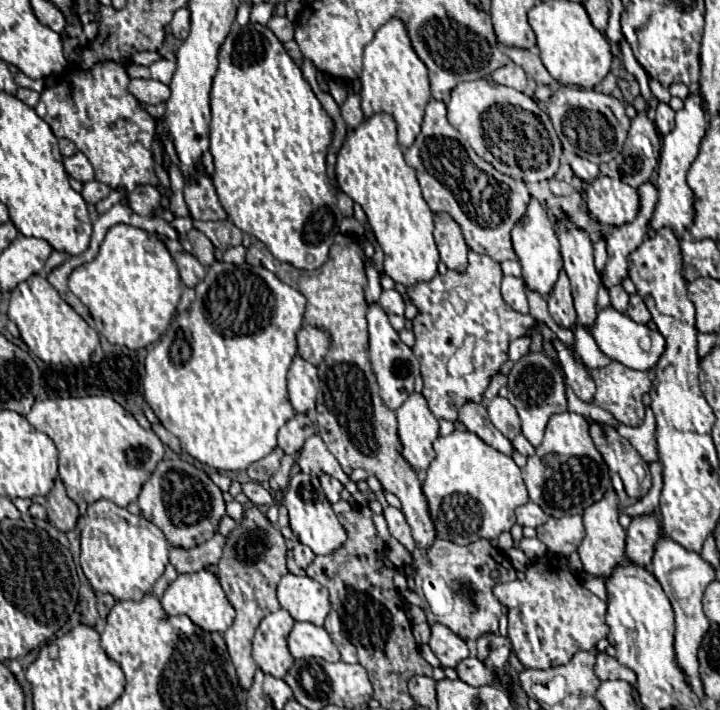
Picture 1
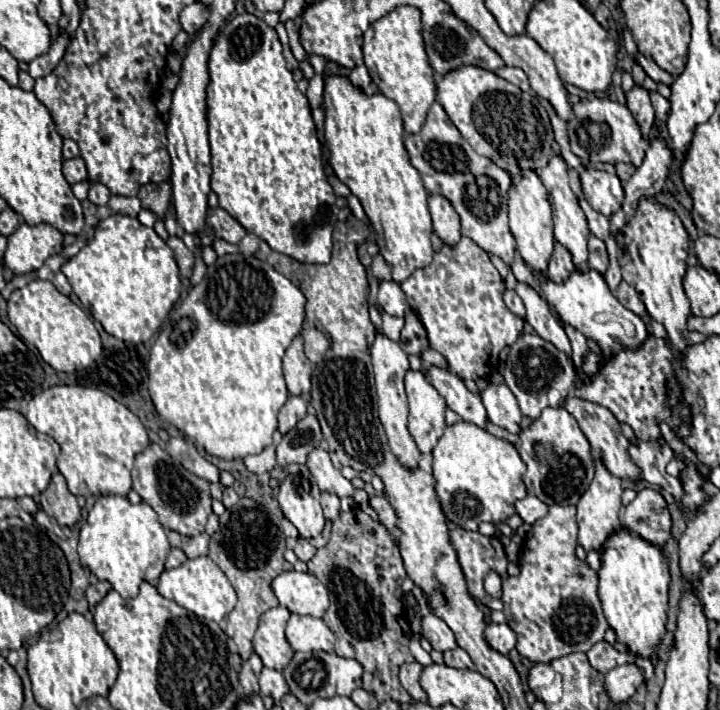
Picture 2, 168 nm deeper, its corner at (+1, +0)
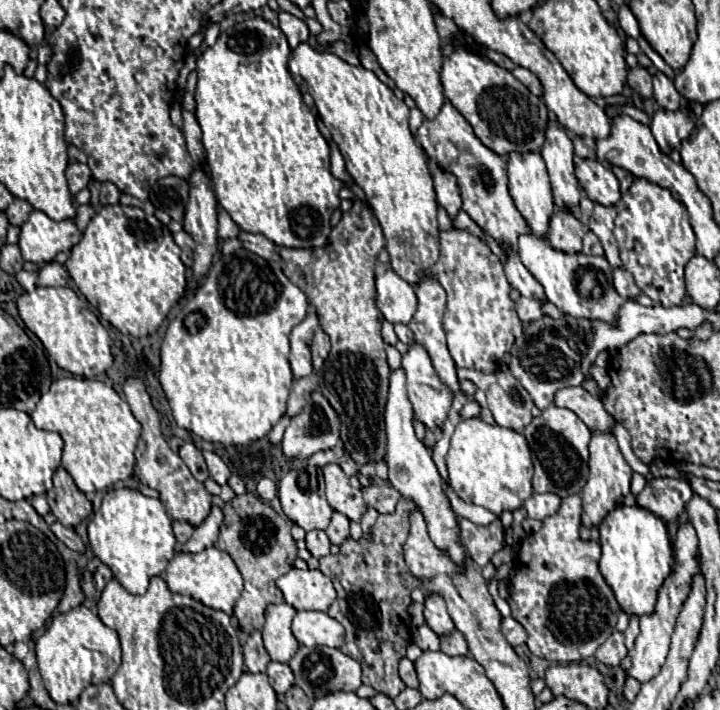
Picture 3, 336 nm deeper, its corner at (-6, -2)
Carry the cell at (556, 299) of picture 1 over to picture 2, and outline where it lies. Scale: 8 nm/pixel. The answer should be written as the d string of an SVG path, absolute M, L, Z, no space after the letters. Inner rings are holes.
M555 242L551 260L549 260L549 276L557 276L557 280L561 280L561 276L565 276L565 272L569 272L569 268L575 268L571 254L567 248L563 248L559 242Z

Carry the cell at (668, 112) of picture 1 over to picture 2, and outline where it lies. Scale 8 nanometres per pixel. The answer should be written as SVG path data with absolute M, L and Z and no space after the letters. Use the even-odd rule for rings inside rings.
M651 92L651 104L653 104L655 116L665 122L667 116L669 116L669 100L663 98L659 92Z

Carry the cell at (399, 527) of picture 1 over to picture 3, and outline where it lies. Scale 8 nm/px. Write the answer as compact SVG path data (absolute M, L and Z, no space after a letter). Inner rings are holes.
M390 484L362 488L362 494L364 494L366 504L376 508L380 514L392 514L396 510L398 500L400 500L400 492L394 490Z

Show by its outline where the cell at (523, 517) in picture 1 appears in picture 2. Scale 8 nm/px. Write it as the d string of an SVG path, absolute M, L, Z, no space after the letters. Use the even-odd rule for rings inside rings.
M529 494L529 496L525 496L523 500L517 500L517 502L515 502L515 510L517 510L517 514L519 514L527 524L533 524L533 522L539 520L541 516L545 516L549 508L547 508L547 504L541 502L537 496Z

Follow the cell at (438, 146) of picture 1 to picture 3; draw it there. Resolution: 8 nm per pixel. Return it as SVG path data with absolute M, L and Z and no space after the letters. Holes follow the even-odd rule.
M444 100L444 106L434 120L422 122L422 126L416 130L416 142L424 148L426 156L438 168L456 176L462 194L462 210L498 244L516 252L516 238L520 234L528 234L530 230L508 194L506 160L502 160L498 154L488 150L474 136L472 126L450 104L450 100Z

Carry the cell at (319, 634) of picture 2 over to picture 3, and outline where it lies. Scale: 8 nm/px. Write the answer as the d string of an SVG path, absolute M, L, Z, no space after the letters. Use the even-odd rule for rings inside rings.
M296 612L292 634L302 646L330 646L344 644L344 628L326 612Z

